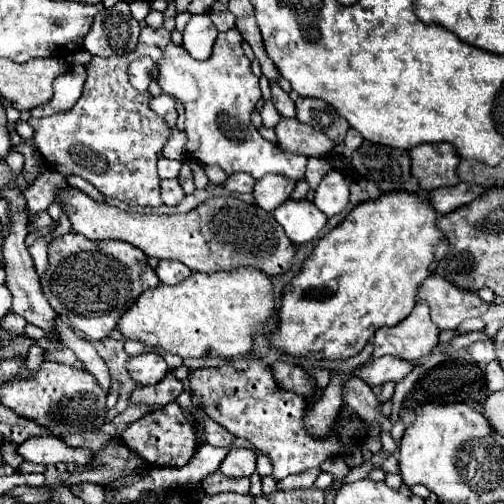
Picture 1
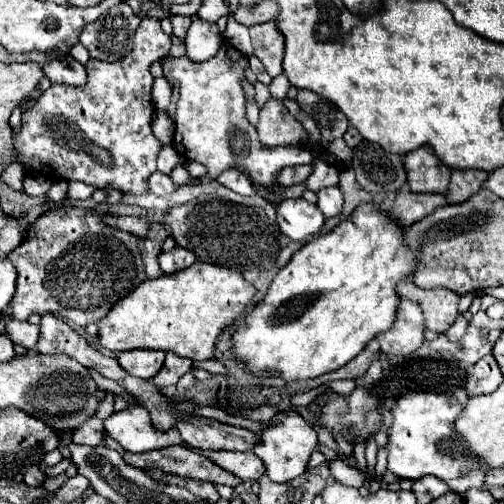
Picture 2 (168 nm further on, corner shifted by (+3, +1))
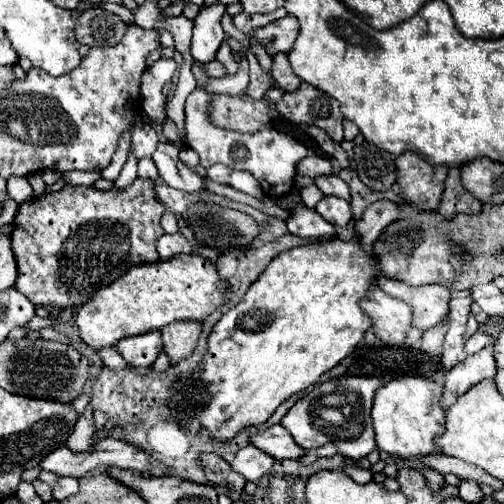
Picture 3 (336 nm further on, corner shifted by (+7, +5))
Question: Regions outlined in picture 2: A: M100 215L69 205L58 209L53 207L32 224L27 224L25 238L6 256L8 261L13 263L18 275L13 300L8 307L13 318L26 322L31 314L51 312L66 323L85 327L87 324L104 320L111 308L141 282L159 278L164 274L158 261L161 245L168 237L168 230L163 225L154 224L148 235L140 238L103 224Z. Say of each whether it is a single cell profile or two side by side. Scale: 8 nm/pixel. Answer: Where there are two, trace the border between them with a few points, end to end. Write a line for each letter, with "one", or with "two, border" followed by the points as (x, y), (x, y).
A: one

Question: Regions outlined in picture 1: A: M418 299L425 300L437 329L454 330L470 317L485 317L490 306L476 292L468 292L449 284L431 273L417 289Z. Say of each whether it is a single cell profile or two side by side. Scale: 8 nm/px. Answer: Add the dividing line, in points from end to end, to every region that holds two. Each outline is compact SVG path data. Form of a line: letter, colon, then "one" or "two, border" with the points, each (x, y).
A: one

